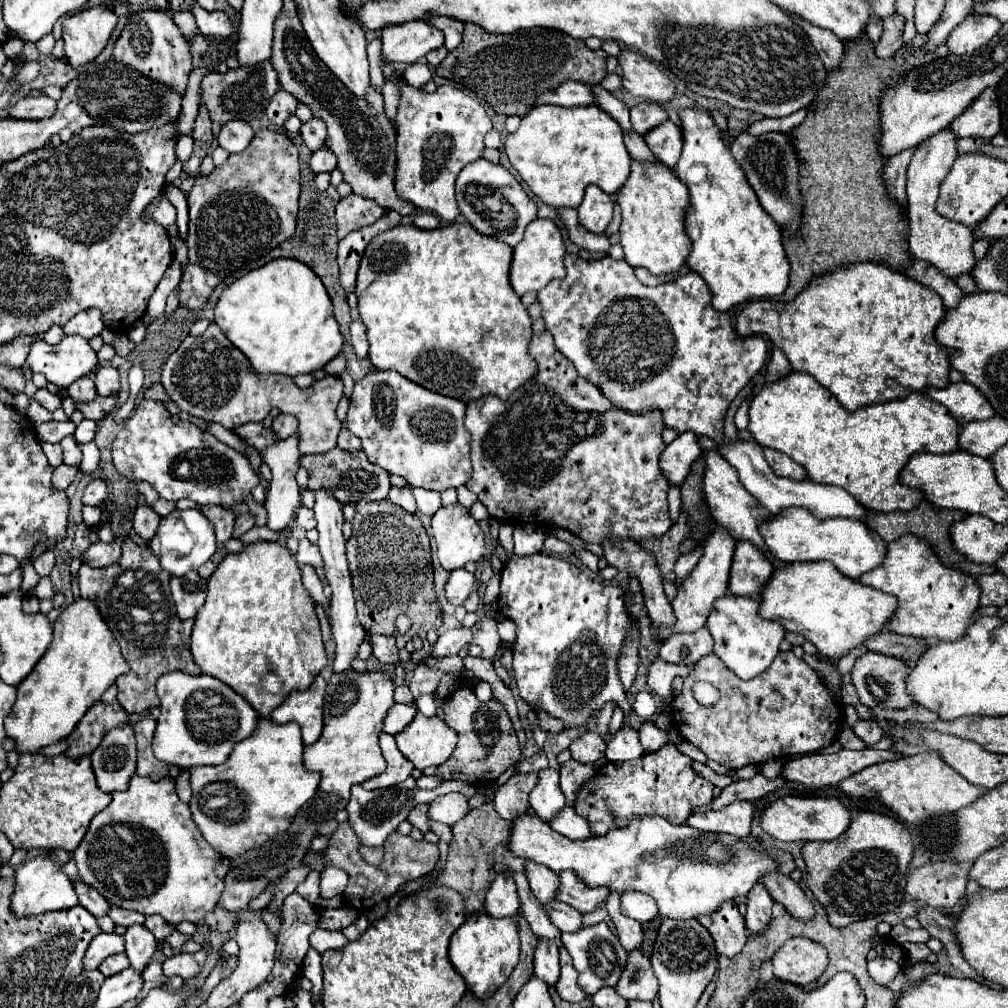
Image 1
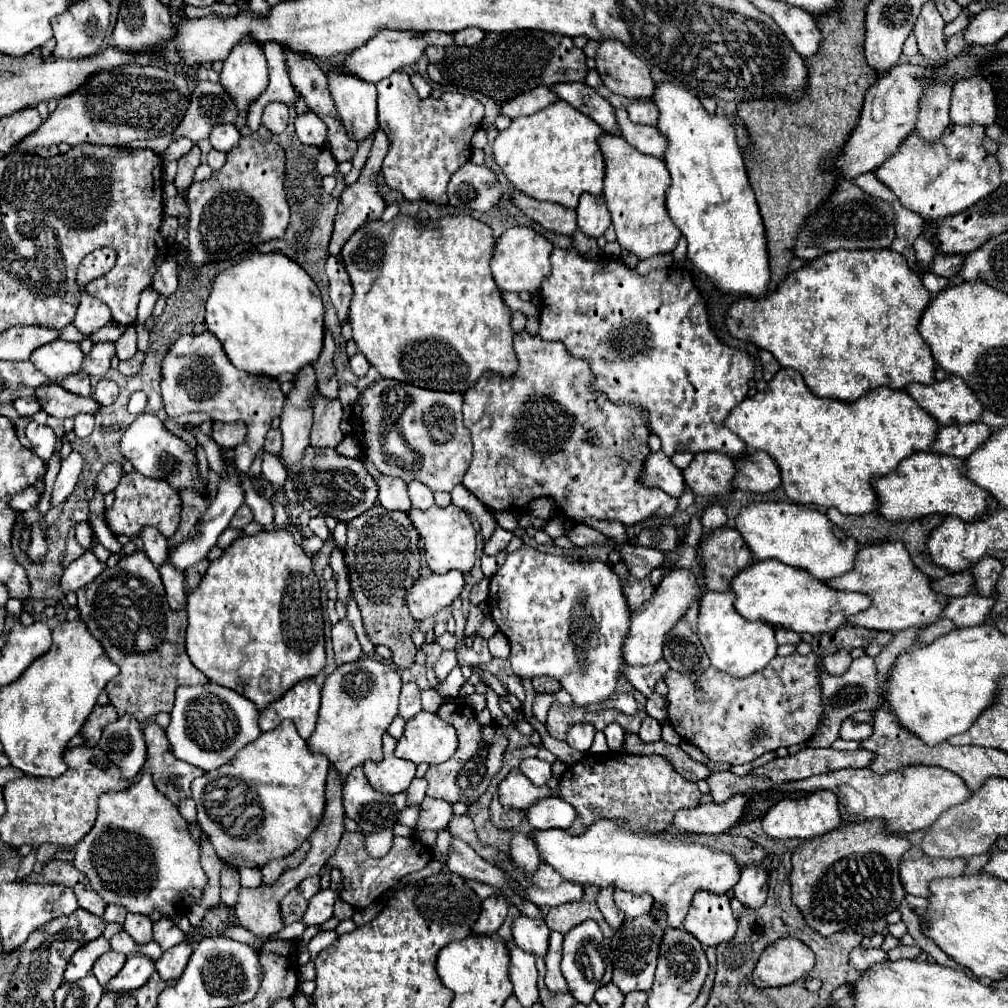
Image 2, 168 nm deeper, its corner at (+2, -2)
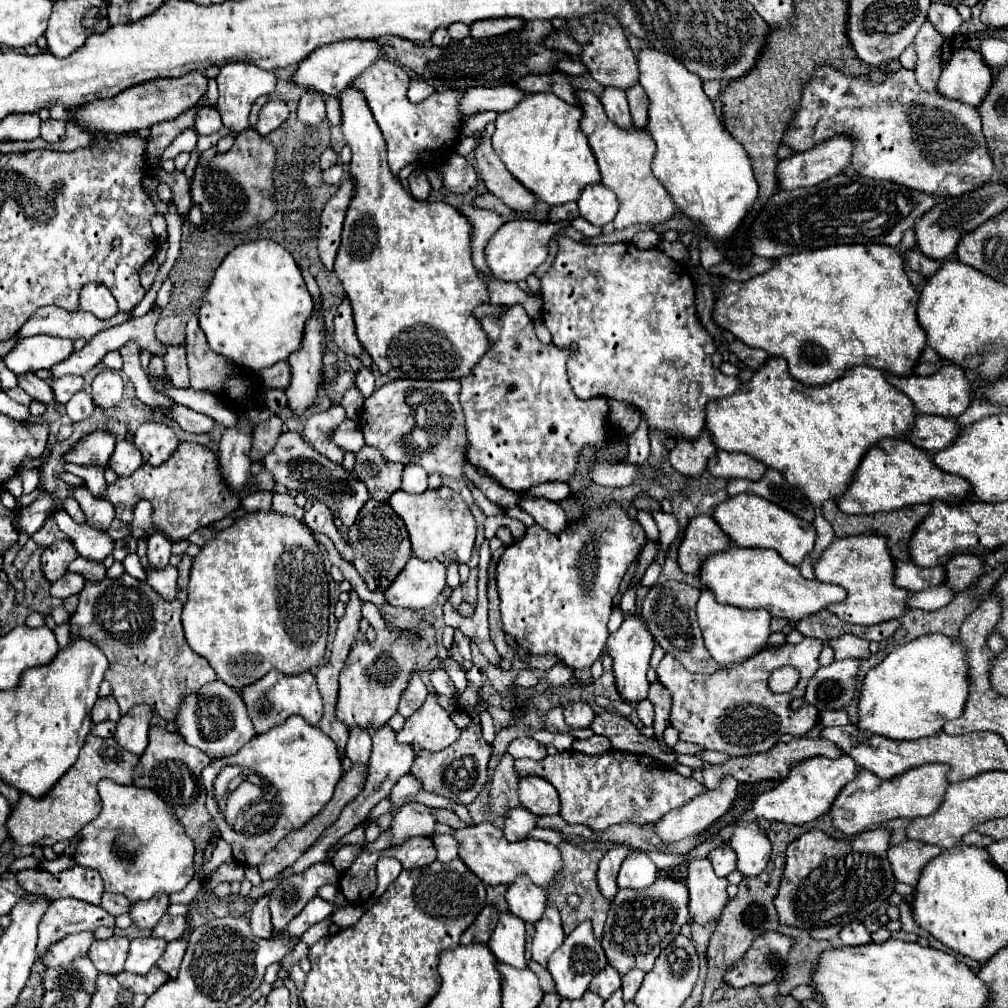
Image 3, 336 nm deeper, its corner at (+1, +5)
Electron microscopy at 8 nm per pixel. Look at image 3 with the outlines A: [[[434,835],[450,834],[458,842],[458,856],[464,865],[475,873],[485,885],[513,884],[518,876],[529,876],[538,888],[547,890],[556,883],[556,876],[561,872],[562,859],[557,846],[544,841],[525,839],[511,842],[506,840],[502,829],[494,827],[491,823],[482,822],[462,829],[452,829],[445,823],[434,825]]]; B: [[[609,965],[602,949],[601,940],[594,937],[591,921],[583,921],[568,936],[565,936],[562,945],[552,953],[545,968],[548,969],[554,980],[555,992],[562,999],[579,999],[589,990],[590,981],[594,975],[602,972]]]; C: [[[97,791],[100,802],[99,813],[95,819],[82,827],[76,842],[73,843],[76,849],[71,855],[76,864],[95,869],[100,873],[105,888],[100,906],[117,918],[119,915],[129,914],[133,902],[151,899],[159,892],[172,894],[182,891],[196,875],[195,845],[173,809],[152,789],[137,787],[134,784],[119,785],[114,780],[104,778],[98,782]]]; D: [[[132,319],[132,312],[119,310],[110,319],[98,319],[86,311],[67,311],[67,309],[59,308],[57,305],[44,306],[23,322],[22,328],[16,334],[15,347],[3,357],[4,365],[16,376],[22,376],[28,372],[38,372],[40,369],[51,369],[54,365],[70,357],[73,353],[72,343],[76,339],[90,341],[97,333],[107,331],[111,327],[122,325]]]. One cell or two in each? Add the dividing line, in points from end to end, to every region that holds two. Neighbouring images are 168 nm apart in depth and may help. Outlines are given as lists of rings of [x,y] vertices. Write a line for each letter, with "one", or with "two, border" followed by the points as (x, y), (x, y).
A: one
B: one
C: two, border (105, 892), (118, 893), (133, 901)
D: two, border (17, 340), (24, 336), (45, 333), (69, 338), (72, 342)

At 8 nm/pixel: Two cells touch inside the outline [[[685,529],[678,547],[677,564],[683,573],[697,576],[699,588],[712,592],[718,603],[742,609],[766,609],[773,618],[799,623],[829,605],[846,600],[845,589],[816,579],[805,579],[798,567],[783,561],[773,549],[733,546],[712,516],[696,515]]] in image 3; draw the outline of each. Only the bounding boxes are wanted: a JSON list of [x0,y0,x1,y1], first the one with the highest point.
[[677,515,732,576],[697,545,847,623]]

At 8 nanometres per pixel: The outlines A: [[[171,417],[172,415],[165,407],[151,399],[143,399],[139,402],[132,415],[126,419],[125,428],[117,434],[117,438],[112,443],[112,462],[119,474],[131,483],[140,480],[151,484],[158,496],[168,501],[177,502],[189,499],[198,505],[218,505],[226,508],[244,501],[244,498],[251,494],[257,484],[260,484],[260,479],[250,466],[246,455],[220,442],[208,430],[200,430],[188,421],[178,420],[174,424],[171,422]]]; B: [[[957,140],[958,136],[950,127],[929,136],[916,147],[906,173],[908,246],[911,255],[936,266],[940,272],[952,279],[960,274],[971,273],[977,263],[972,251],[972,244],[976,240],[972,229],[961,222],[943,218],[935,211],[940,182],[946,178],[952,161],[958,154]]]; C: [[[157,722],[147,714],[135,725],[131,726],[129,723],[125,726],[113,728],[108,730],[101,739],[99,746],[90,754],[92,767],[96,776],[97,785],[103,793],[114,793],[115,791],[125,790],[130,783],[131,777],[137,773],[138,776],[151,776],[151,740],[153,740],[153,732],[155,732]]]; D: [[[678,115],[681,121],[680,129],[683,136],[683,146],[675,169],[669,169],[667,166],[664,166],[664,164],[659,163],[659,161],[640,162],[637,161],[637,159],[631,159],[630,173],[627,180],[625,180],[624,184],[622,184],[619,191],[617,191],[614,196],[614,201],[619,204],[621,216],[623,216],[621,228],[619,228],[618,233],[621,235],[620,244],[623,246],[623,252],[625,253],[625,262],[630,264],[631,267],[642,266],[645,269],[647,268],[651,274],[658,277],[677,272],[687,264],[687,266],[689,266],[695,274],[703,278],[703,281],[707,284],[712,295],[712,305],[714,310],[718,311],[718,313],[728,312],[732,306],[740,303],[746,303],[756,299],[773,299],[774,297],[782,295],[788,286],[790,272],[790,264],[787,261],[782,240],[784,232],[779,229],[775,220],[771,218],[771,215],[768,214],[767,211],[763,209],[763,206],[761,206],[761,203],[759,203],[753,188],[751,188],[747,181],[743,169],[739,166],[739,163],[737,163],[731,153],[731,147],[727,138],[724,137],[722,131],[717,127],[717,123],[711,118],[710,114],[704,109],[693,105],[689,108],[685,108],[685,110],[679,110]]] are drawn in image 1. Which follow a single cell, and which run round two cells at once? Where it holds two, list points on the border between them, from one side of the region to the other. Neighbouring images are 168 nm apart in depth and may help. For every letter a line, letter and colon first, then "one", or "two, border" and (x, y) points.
A: one
B: one
C: two, border (132, 726), (136, 743), (136, 772)
D: two, border (674, 169), (674, 174), (687, 188), (683, 224), (691, 245), (686, 263)

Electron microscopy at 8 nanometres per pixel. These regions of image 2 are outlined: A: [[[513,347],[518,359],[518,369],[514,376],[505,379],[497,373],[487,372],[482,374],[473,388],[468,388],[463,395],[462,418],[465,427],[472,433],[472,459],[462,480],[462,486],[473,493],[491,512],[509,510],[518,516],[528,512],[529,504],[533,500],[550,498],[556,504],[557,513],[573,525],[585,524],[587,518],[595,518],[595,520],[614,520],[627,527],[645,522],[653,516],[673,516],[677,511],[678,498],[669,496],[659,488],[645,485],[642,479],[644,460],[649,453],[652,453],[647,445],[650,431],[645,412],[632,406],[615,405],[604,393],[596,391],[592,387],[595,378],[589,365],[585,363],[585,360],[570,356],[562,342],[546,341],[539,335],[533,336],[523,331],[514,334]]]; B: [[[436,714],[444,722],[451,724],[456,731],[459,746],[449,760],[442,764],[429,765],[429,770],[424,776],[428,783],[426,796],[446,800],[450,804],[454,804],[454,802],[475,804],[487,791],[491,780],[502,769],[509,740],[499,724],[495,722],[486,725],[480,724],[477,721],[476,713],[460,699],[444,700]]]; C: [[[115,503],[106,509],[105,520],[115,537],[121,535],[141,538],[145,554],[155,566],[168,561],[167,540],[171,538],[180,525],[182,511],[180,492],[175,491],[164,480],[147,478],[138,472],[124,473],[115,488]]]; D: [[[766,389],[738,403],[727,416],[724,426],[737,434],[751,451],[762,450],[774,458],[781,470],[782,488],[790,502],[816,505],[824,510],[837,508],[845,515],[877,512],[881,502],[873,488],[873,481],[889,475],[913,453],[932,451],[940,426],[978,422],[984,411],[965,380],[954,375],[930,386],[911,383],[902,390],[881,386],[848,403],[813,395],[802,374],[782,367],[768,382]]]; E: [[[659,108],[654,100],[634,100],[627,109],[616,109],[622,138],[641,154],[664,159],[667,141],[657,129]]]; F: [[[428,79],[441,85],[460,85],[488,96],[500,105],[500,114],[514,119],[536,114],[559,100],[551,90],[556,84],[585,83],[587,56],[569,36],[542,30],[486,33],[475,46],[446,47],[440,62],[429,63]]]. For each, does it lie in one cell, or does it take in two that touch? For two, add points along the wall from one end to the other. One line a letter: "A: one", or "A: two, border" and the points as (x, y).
A: one
B: one
C: two, border (138, 534), (145, 525), (153, 525), (168, 538)
D: two, border (906, 389), (922, 407), (940, 425)
E: two, border (626, 109), (627, 117), (631, 121), (656, 125)
F: two, border (550, 87), (535, 86), (522, 91), (500, 105)

